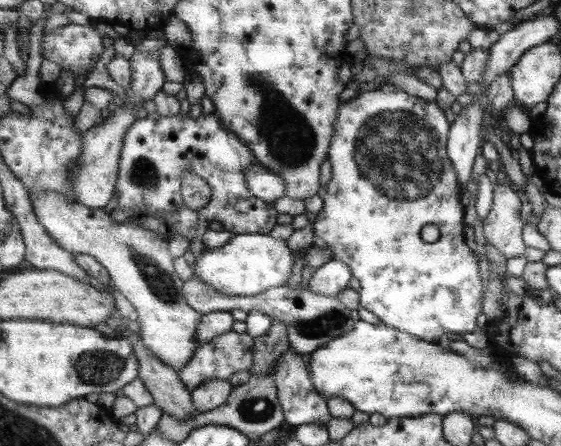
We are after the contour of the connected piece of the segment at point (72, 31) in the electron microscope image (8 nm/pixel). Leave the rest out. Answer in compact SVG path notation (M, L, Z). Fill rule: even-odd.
M71 23L47 33L42 57L59 63L62 69L71 69L78 78L93 71L93 67L101 61L101 57L105 53L105 47L107 47L105 45L105 36L101 34L101 30L95 28L95 24L78 25Z

